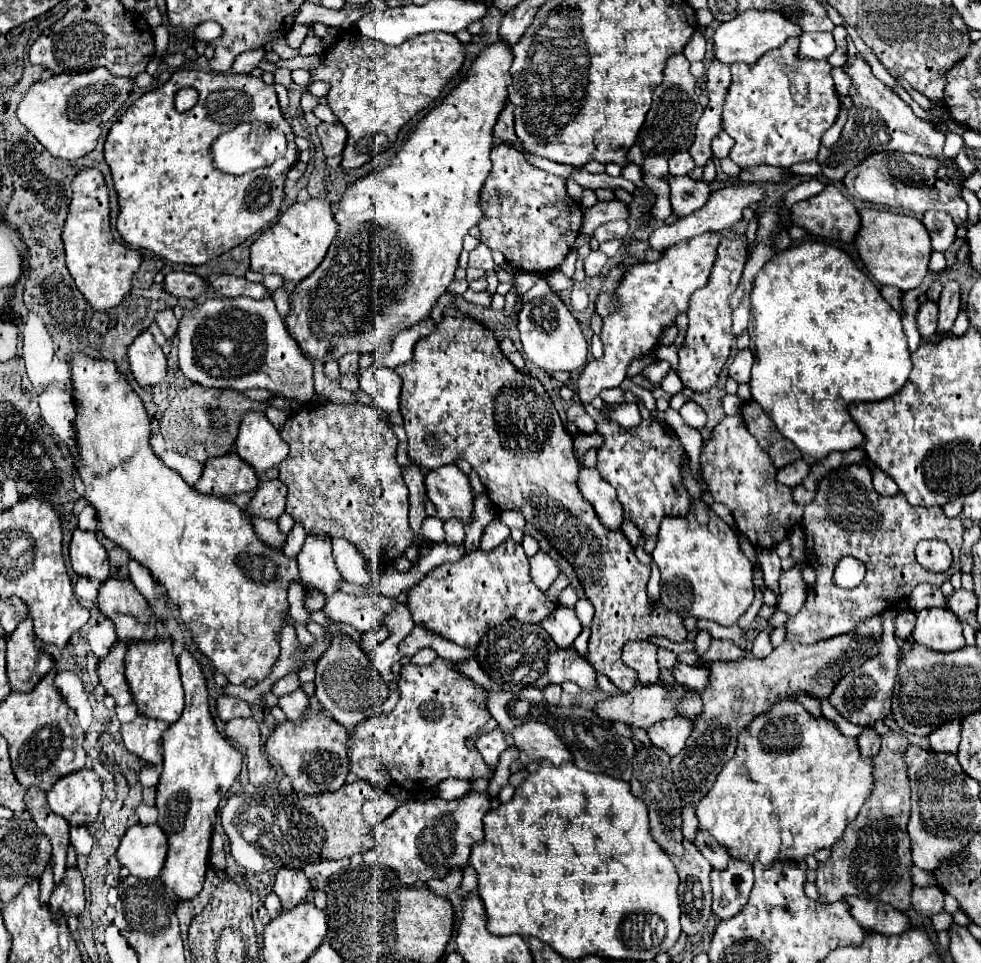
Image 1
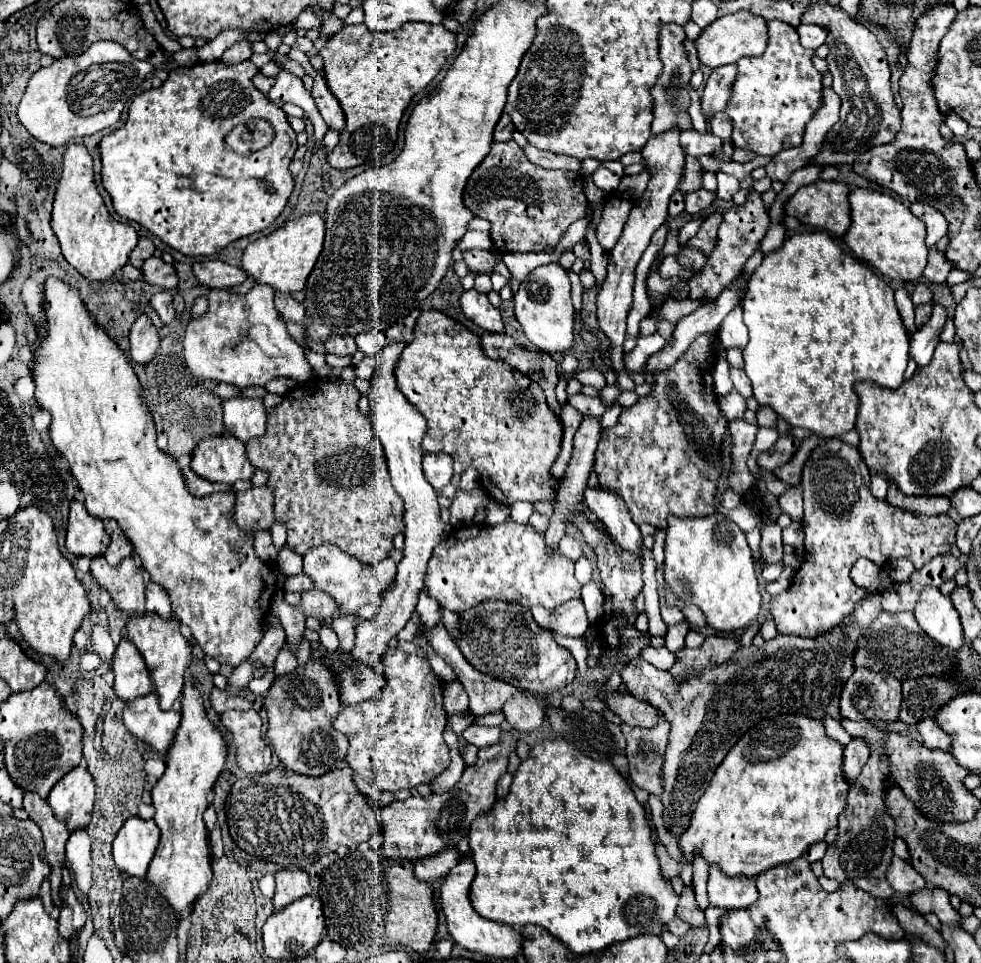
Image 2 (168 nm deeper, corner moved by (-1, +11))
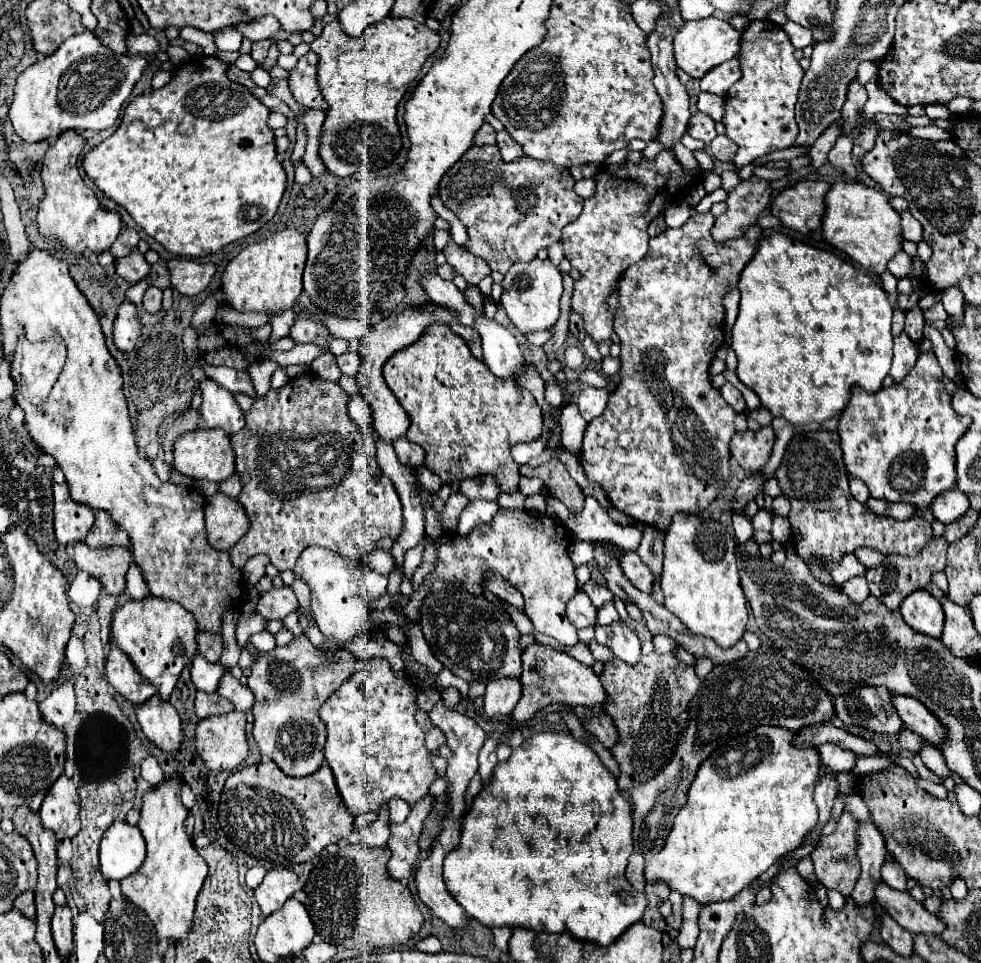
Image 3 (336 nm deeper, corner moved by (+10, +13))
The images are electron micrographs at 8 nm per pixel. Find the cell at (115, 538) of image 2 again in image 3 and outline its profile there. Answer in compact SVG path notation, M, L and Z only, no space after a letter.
M97 511L93 531L89 531L85 543L91 549L125 547L125 545L129 545L129 535L125 535L125 531L121 527L117 527L117 523L113 523L113 519L107 511Z

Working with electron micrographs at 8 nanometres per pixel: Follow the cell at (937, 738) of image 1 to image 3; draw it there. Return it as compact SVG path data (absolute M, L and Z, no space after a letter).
M903 727L901 735L899 735L899 743L901 743L903 749L907 749L907 751L911 751L911 753L921 753L921 749L923 749L923 745L925 745L925 741L923 741L917 733L909 731L907 727Z

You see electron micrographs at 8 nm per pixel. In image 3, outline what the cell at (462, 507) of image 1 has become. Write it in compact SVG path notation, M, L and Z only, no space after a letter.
M401 437L401 439L395 441L393 447L397 451L397 457L399 457L401 465L405 465L409 469L425 467L425 449L421 449L419 445L409 443L405 437Z

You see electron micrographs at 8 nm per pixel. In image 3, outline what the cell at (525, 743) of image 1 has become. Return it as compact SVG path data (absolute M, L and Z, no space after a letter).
M517 679L489 681L483 699L487 717L507 717L521 699L521 683Z

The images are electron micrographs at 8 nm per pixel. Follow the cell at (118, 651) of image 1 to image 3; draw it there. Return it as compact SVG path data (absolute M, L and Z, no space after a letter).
M113 647L111 653L107 655L105 675L107 681L135 705L143 703L143 699L149 699L151 695L157 693L155 687L137 673L133 661L129 661L129 657L117 647Z

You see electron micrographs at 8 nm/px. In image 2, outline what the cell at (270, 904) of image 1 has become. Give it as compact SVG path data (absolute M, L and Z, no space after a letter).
M266 873L260 881L258 881L258 887L262 891L264 897L272 897L274 895L274 875L272 873Z

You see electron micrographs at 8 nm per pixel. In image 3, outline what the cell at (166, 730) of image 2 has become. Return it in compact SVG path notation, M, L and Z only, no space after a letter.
M153 695L145 703L135 705L135 717L151 743L165 751L177 751L183 739L181 721L169 701L161 701L159 695Z

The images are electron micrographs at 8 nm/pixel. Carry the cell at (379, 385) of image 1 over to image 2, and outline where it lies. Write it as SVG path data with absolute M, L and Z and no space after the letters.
M364 357L364 359L354 367L354 373L356 373L356 377L370 381L370 379L374 377L374 373L376 373L376 367L378 367L376 357Z

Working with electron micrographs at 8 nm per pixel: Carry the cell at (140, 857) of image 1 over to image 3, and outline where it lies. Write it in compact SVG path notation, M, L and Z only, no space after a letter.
M115 821L101 839L101 873L105 879L125 879L135 873L145 859L145 841L137 825Z

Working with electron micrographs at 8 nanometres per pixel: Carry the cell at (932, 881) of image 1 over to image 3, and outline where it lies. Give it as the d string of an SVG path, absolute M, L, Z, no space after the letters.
M850 793L846 798L844 809L849 809L858 820L875 825L872 815L861 796Z

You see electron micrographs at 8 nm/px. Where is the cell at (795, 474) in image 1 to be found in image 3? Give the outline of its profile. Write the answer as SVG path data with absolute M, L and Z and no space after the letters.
M771 425L761 427L759 431L745 431L741 435L733 435L731 439L731 455L739 461L739 465L747 471L761 471L771 457L775 443L775 433Z

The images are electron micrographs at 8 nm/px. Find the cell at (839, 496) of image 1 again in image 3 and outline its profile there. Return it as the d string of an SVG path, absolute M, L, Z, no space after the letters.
M823 429L801 435L795 433L775 471L775 479L779 481L781 493L791 501L787 515L791 523L791 543L797 555L805 559L809 573L823 585L833 585L825 561L837 563L843 555L859 547L871 547L887 555L915 557L933 539L933 529L927 519L911 517L909 521L897 521L893 517L875 515L849 493L849 475L837 433Z

